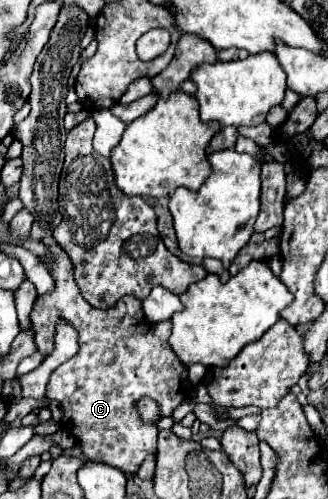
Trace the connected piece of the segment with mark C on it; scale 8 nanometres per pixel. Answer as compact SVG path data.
M50 246L50 252L56 258L54 264L48 264L50 272L56 280L56 290L52 294L38 296L34 302L34 308L30 314L30 320L34 324L34 332L36 332L34 340L36 340L38 352L48 356L52 352L52 346L54 346L54 324L60 318L60 320L70 322L78 330L80 350L72 360L68 360L66 364L62 364L60 368L56 368L52 372L46 396L50 400L62 402L64 416L60 420L60 426L66 428L74 436L84 458L96 460L96 462L106 462L110 466L120 468L124 474L136 474L136 470L142 466L144 458L148 454L156 452L156 434L158 434L158 428L154 424L144 424L140 420L140 416L136 414L136 410L134 410L136 400L140 400L142 396L150 396L160 404L160 414L172 414L174 408L182 400L188 400L190 392L192 392L192 384L186 376L186 366L174 356L174 352L170 350L170 344L168 344L170 322L160 322L160 324L150 322L144 328L146 318L142 314L140 302L136 298L130 298L130 296L122 298L110 310L98 310L98 308L90 306L80 296L80 290L74 282L72 262L70 262L68 254L64 250L60 250L58 246Z

